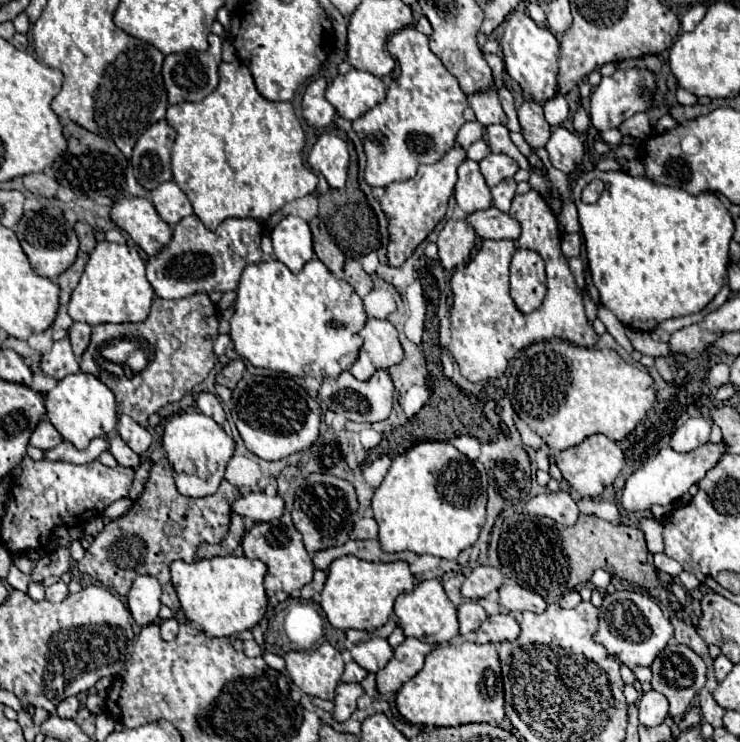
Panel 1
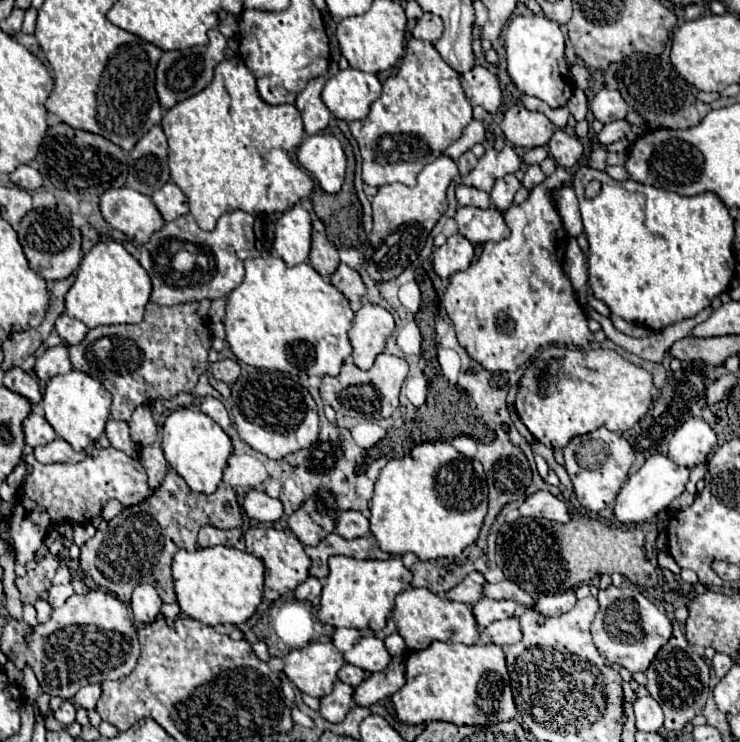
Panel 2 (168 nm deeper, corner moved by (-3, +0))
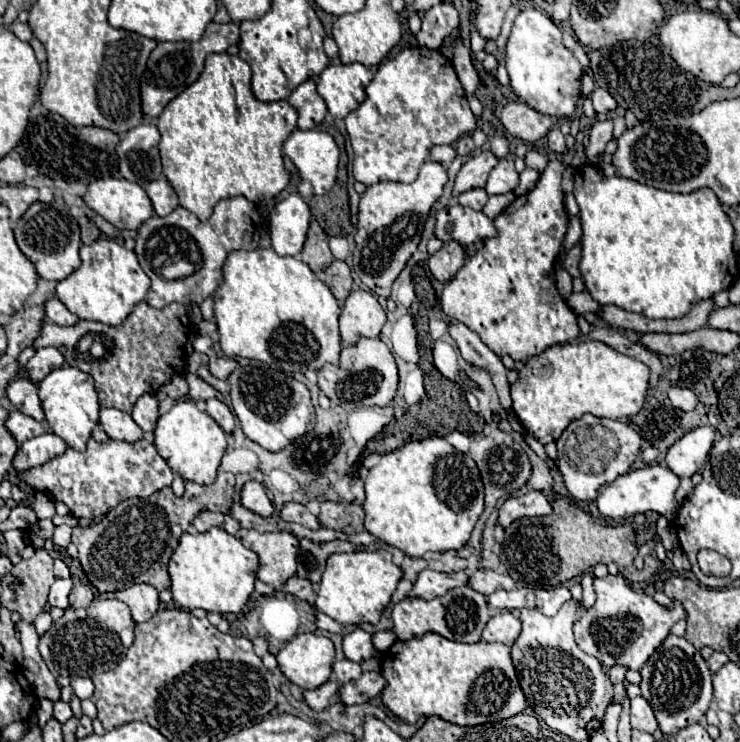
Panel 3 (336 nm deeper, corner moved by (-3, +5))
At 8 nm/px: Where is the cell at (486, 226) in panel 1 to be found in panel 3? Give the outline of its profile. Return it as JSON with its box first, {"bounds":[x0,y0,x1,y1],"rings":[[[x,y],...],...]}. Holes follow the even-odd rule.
{"bounds":[436,204,498,246],"rings":[[[450,204],[448,208],[440,210],[436,218],[436,236],[444,242],[454,238],[464,246],[470,246],[498,234],[494,220],[490,220],[484,212],[476,212],[468,206]]]}

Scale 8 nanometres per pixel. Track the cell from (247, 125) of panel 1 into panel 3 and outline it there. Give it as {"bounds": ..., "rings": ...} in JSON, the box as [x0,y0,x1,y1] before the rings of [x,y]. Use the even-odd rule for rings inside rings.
{"bounds":[158,52,298,222],"rings":[[[226,52],[210,54],[206,56],[206,68],[200,78],[182,94],[178,94],[158,118],[158,130],[162,134],[158,148],[162,156],[164,174],[176,190],[180,206],[196,214],[202,222],[210,218],[212,208],[218,200],[232,196],[244,196],[250,202],[272,200],[290,184],[292,178],[282,160],[282,144],[296,128],[298,112],[288,100],[260,102],[252,94],[250,78],[252,70],[242,58],[230,56]]]}

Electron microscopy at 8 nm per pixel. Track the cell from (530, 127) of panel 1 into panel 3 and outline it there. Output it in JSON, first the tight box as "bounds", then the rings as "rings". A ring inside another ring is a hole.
{"bounds":[500,102,552,144],"rings":[[[508,102],[500,114],[500,120],[512,136],[516,136],[528,144],[538,142],[552,128],[550,116],[532,110],[524,102]]]}

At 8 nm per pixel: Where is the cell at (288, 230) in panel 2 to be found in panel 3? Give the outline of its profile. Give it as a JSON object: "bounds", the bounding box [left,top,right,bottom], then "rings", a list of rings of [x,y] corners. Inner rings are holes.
{"bounds":[270,194,310,256],"rings":[[[290,194],[270,214],[272,248],[280,256],[298,256],[302,252],[310,224],[310,208],[298,196]]]}

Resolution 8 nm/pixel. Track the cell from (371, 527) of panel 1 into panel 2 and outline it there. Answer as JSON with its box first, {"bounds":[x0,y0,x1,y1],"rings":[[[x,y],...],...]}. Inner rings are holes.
{"bounds":[336,511,368,539],"rings":[[[340,511],[336,519],[336,533],[344,539],[364,537],[368,533],[368,519],[360,511]]]}

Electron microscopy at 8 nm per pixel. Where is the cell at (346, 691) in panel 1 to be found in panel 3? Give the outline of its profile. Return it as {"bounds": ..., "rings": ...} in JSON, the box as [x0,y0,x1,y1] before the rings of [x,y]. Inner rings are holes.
{"bounds":[304,680,340,712],"rings":[[[328,680],[326,684],[322,684],[322,688],[304,690],[304,698],[312,710],[322,712],[330,706],[330,702],[334,702],[334,698],[338,696],[338,690],[340,690],[340,684],[336,680]]]}

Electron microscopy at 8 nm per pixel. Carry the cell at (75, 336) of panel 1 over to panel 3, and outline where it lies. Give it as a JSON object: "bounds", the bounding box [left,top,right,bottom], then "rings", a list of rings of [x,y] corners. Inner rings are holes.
{"bounds":[46,296,80,326],"rings":[[[56,296],[50,298],[50,300],[46,300],[46,316],[48,316],[50,322],[54,322],[58,326],[74,326],[80,320],[60,300],[56,300]]]}

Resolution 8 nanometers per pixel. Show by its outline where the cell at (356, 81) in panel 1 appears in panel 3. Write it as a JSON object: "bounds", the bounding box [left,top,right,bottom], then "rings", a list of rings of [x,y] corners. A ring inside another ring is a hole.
{"bounds":[318,64,374,118],"rings":[[[330,64],[318,76],[318,94],[324,98],[334,118],[346,118],[366,100],[366,86],[374,74],[370,68],[354,64]]]}

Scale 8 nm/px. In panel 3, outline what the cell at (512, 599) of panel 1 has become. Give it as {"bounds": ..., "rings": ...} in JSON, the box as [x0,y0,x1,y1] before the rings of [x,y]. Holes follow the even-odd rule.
{"bounds":[470,570,516,596],"rings":[[[476,570],[470,576],[470,588],[474,588],[476,592],[488,596],[490,592],[496,590],[512,590],[516,586],[516,582],[508,576],[508,574],[498,574],[492,570]]]}

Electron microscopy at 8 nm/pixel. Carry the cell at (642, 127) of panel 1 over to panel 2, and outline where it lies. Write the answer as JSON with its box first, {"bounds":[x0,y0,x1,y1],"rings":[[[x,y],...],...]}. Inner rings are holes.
{"bounds":[596,119,630,145],"rings":[[[622,119],[622,121],[606,123],[604,129],[602,129],[596,137],[598,137],[598,141],[600,141],[602,145],[610,145],[610,143],[614,143],[614,141],[620,141],[628,131],[630,131],[630,123]]]}

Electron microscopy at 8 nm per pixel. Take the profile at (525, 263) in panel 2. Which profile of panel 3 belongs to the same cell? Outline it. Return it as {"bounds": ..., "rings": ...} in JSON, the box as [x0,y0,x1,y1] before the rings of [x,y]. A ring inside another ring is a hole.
{"bounds":[442,160,580,362],"rings":[[[550,160],[546,170],[540,174],[538,184],[524,196],[518,196],[500,216],[494,218],[498,236],[488,238],[484,248],[476,252],[460,270],[458,274],[444,286],[442,292],[442,310],[450,316],[466,324],[472,332],[480,336],[480,340],[496,354],[496,356],[510,356],[512,360],[520,362],[530,356],[540,354],[542,350],[564,344],[580,336],[578,316],[568,308],[566,300],[556,290],[554,282],[554,262],[560,252],[568,214],[564,210],[564,194],[560,188],[562,174],[566,166],[560,160]]]}

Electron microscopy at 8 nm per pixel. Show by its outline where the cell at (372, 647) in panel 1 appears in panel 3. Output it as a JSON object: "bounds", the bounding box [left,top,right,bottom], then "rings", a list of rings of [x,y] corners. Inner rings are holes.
{"bounds":[344,628,380,664],"rings":[[[356,628],[354,632],[344,636],[344,656],[358,664],[370,658],[380,658],[372,644],[372,634],[364,632],[362,628]]]}

